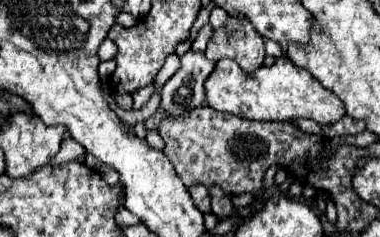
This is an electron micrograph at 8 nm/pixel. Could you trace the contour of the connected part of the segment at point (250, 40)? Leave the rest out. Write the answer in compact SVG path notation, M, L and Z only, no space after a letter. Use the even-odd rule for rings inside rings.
M230 17L226 25L214 29L206 47L206 57L210 61L220 61L224 57L236 59L236 49L240 49L240 65L244 65L244 71L252 73L262 67L266 55L264 39L256 33L252 23L242 17Z

